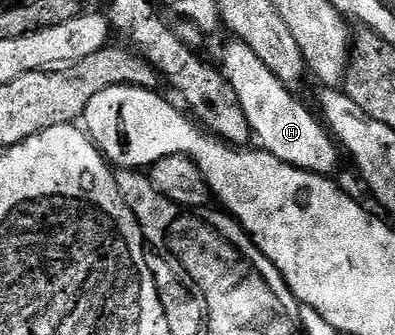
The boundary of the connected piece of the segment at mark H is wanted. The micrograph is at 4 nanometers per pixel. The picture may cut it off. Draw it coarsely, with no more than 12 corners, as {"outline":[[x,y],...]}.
{"outline":[[240,40],[220,68],[257,144],[297,169],[333,174],[326,125]]}

